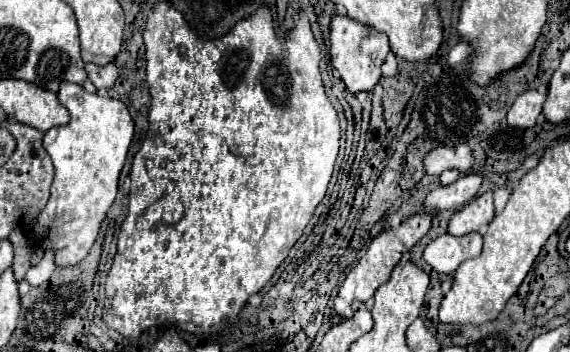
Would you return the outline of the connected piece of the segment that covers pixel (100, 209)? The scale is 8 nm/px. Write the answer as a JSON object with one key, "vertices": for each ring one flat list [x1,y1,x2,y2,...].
{"vertices":[[61,82,57,96,59,96,59,102,69,110,71,118,69,118,67,126,51,128,43,136,43,148,47,150,47,154,53,160,55,176,53,176,53,184,51,184,49,202,45,204,41,214,35,220,31,220,29,234,35,240,33,246,39,246,43,250,53,250,57,266,75,266,89,254,93,242,97,240,99,228,107,216,107,210,111,208,111,204,117,196,117,180,119,180,119,172,125,164,129,144,135,134,135,124,131,120,129,110,125,108,125,104,121,104,119,100,113,100,113,98,101,98,97,94,89,94,79,84]]}

